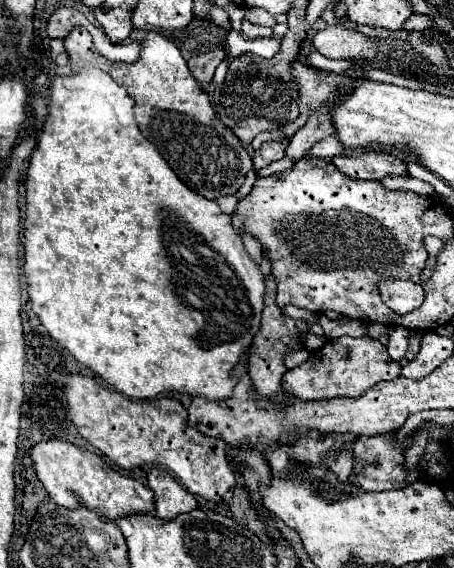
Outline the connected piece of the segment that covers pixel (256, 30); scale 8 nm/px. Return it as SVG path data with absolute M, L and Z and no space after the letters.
M243 20L241 34L243 34L245 38L265 38L265 36L273 36L273 30L271 30L271 28L265 28L265 26L251 24L249 20Z

